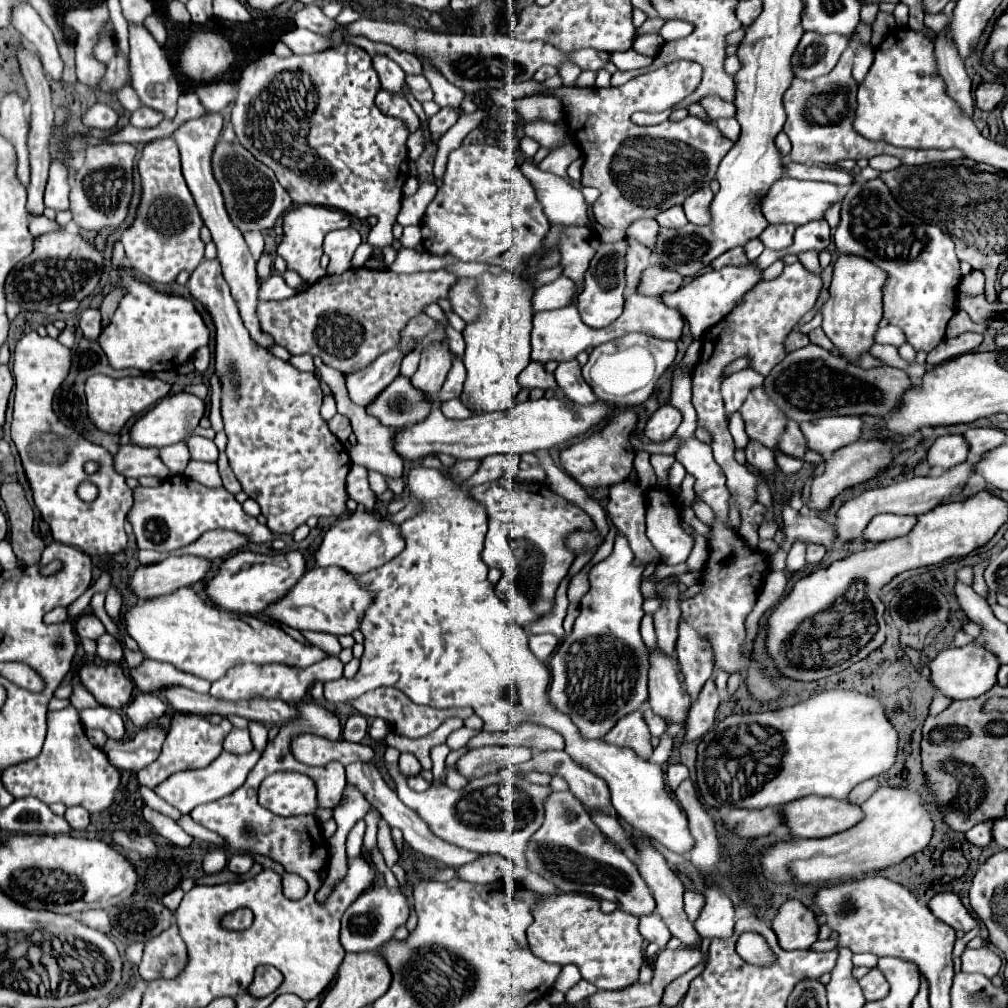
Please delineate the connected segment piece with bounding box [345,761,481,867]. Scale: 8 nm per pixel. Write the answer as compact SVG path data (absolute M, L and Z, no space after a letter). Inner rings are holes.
M355 761L355 763L349 763L349 765L345 767L345 772L347 783L355 785L359 791L363 791L363 795L367 797L367 801L381 813L381 817L383 817L391 827L399 827L399 829L403 831L405 841L407 841L415 851L423 853L425 857L437 859L437 861L445 863L447 867L461 867L461 865L465 865L465 863L473 863L475 859L481 857L481 853L473 853L473 851L467 851L467 849L463 849L463 847L455 847L453 843L447 843L447 841L439 839L437 835L433 835L433 831L429 831L427 823L423 823L423 819L419 819L419 815L417 815L413 809L409 809L407 805L401 803L401 799L397 797L397 791L393 791L393 789L385 783L385 779L381 777L379 769L377 769L373 763L369 763L369 761Z

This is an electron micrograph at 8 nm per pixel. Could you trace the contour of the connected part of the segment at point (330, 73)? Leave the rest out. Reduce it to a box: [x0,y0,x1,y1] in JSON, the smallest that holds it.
[231,43,409,251]

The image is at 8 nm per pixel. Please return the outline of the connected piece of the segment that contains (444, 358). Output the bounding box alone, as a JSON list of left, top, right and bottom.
[411,345,451,401]

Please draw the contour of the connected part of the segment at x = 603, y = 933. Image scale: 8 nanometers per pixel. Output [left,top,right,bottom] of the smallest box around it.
[527,893,643,989]

